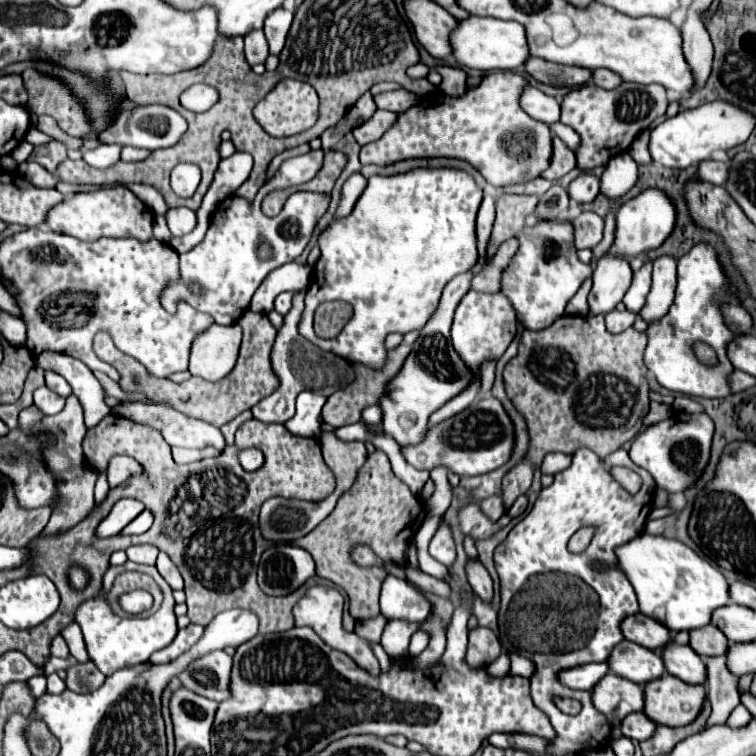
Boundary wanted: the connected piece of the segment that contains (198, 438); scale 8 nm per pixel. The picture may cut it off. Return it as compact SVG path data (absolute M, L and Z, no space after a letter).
M122 402L112 412L128 420L154 426L156 430L162 432L162 436L170 446L182 446L182 448L214 446L218 450L224 450L226 446L220 428L206 424L204 420L186 418L178 410L168 410L164 406L152 406L142 402Z

